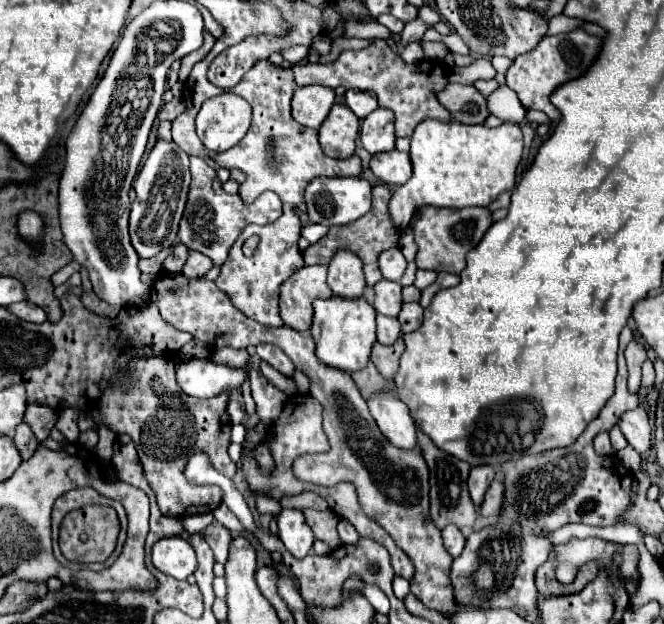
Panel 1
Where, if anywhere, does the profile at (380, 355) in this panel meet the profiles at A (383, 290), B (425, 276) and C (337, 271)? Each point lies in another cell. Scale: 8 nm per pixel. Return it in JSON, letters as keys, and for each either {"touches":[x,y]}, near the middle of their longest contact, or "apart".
{"A":"apart","B":"apart","C":"apart"}

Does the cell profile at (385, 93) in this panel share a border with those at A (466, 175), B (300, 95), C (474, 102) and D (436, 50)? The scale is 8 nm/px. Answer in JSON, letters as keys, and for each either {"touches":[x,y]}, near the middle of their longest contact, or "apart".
{"A":{"touches":[428,117]},"B":{"touches":[316,84]},"C":{"touches":[441,103]},"D":{"touches":[434,59]}}

